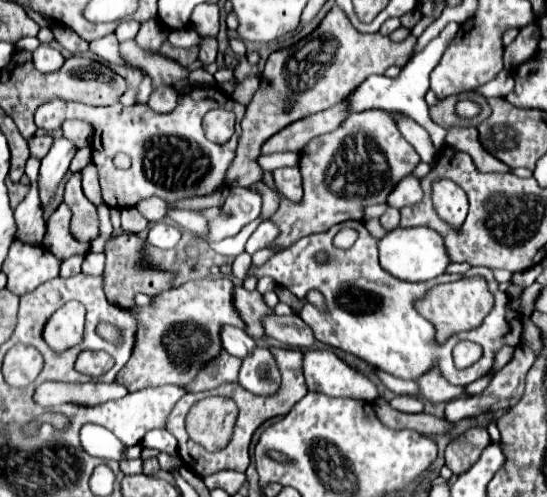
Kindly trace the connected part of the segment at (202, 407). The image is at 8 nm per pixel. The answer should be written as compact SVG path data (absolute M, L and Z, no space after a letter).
M209 397L193 405L187 415L187 433L207 451L219 451L227 445L237 419L237 405L225 397Z

